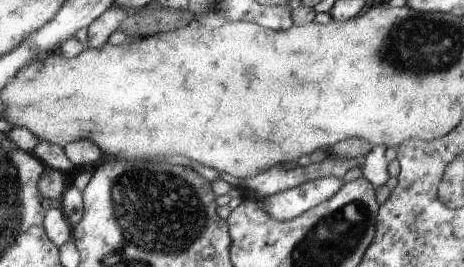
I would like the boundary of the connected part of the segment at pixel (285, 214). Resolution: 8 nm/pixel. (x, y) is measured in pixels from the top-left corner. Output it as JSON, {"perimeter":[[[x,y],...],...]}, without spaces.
{"perimeter":[[[321,177],[292,189],[279,191],[263,198],[264,209],[277,220],[289,220],[306,210],[329,200],[344,185],[339,177]]]}

